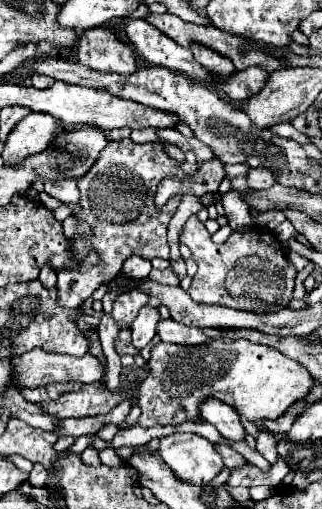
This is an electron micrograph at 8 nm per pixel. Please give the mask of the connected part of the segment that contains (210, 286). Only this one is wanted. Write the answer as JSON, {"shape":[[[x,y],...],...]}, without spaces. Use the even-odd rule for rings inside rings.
{"shape":[[[192,215],[180,233],[180,243],[190,247],[198,265],[198,273],[192,277],[192,285],[188,289],[188,295],[196,303],[224,305],[260,315],[278,313],[290,305],[296,269],[288,261],[286,251],[282,251],[282,243],[272,235],[272,231],[262,227],[244,233],[234,231],[226,243],[216,245],[212,243],[204,223]]]}

